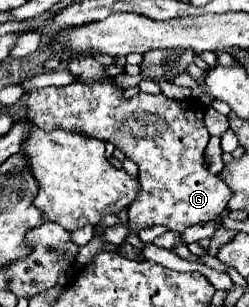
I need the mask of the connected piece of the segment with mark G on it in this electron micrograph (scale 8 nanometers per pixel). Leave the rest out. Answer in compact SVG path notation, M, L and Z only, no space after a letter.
M100 78L96 82L72 82L68 86L46 86L36 88L26 94L26 118L40 126L42 130L74 130L84 132L90 138L112 142L116 148L124 152L124 156L138 164L140 168L140 190L136 200L128 208L130 230L140 232L144 228L162 224L162 222L212 222L216 220L228 204L232 196L228 186L222 182L218 174L212 174L204 166L204 150L210 140L210 134L204 126L204 106L200 100L186 98L186 100L168 100L166 96L158 94L144 94L138 92L132 98L122 98L122 88L114 84L114 78Z

